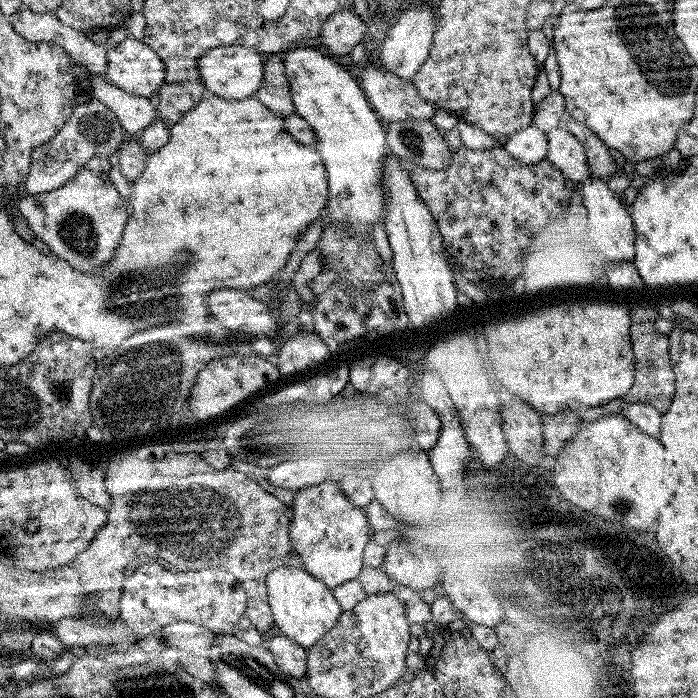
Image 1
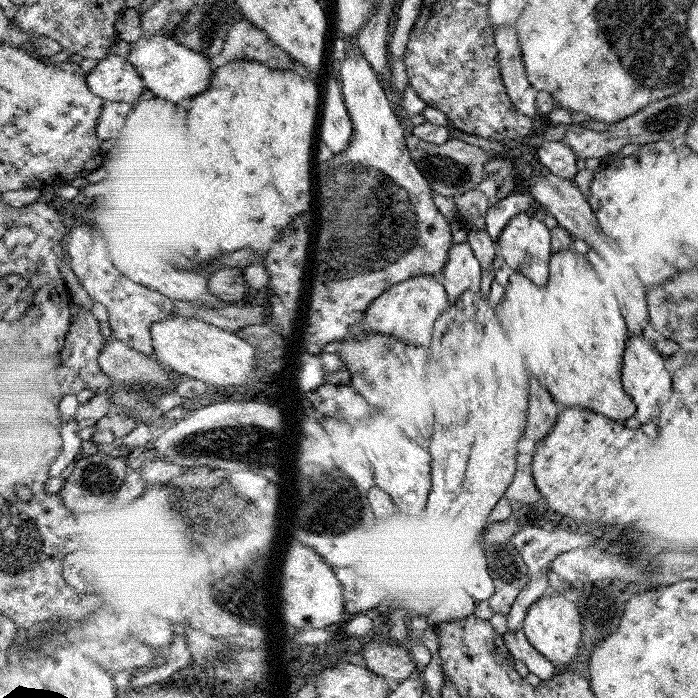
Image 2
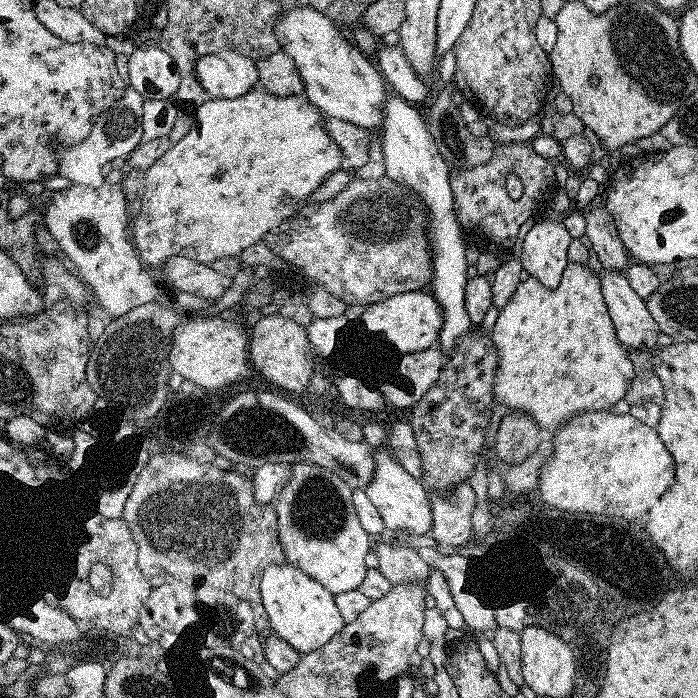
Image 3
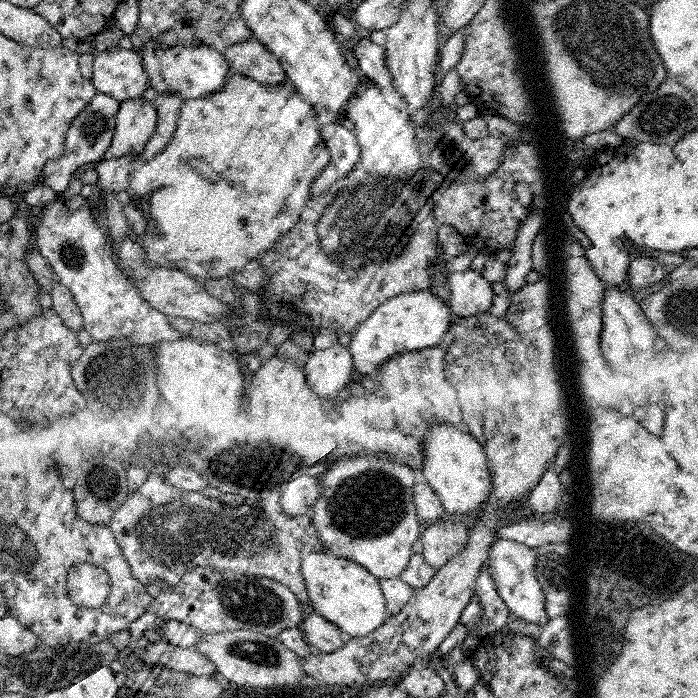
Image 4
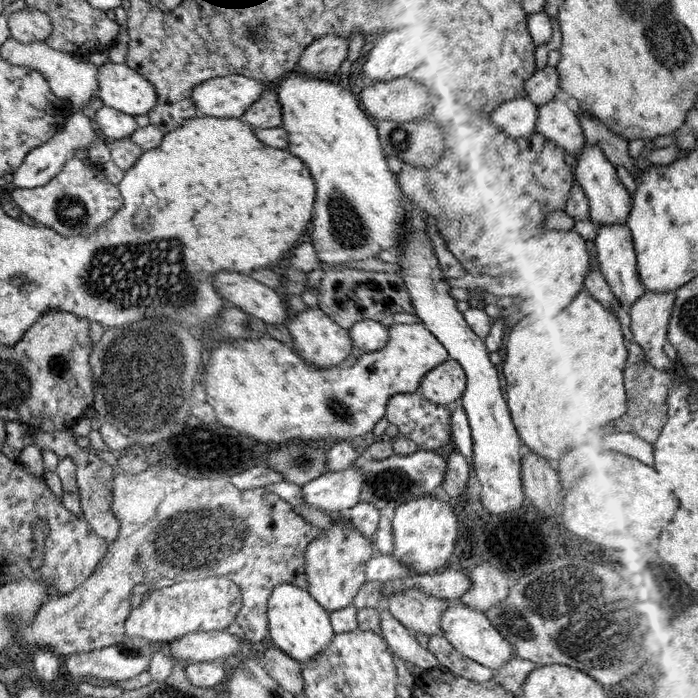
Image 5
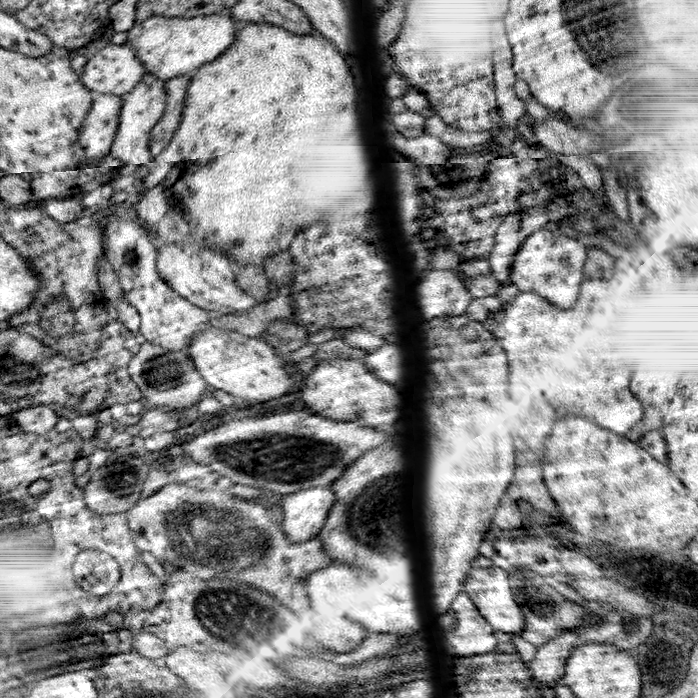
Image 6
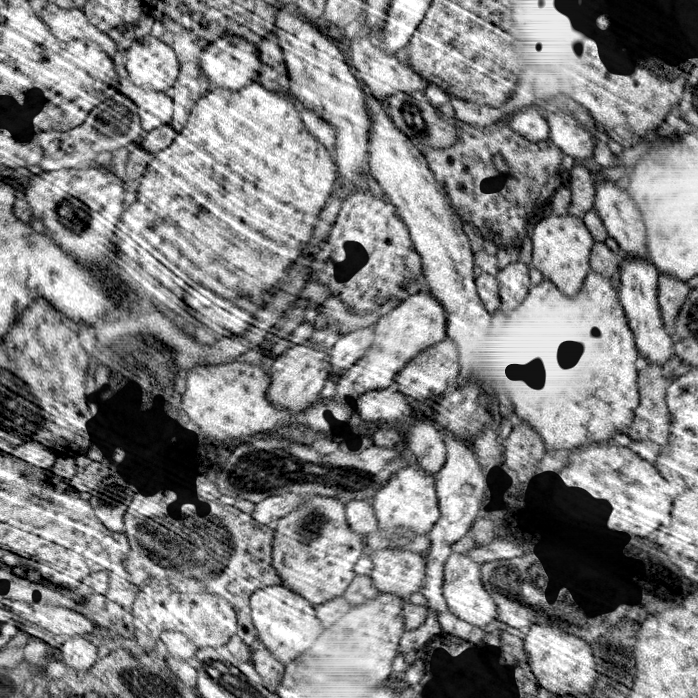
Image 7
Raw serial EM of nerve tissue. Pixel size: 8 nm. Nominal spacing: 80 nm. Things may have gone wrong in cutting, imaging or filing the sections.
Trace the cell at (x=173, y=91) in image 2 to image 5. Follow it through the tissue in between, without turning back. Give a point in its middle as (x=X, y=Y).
(x=224, y=98)

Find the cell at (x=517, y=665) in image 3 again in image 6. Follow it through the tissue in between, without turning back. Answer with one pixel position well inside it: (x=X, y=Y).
(x=548, y=667)

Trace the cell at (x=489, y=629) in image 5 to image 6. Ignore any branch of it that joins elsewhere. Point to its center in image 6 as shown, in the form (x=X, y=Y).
(x=490, y=593)

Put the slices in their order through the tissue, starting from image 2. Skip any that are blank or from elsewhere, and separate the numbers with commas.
2, 6, 4, 3, 7, 1, 5

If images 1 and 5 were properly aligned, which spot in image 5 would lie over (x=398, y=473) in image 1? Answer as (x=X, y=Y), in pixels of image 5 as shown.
(x=418, y=507)

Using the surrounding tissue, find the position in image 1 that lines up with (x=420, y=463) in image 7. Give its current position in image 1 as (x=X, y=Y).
(x=414, y=432)

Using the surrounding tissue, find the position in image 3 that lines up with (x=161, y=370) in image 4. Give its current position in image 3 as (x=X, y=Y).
(x=169, y=346)

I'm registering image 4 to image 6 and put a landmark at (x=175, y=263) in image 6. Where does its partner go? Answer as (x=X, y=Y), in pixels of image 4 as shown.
(x=126, y=268)

